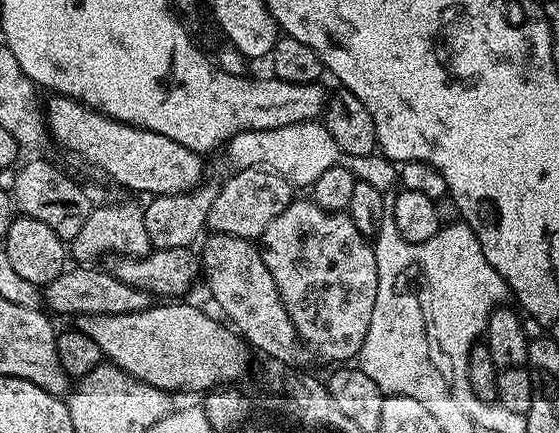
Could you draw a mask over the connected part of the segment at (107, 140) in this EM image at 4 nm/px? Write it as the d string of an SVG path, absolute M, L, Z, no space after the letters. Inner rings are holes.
M61 96L51 97L51 102L47 101L44 106L44 113L46 116L46 129L49 137L54 138L67 150L70 154L75 154L82 162L87 162L90 166L95 166L100 173L106 178L111 178L118 186L127 186L130 190L139 190L140 193L146 194L145 196L157 196L159 194L185 194L194 189L195 186L199 185L203 181L204 175L202 175L202 158L203 155L196 150L189 150L184 148L184 144L176 144L176 140L168 140L168 136L160 136L156 132L151 130L145 130L139 126L129 126L127 122L121 122L115 118L109 118L107 114L102 114L99 110L94 110L90 106L85 106L83 102L76 101L75 98L64 98Z

